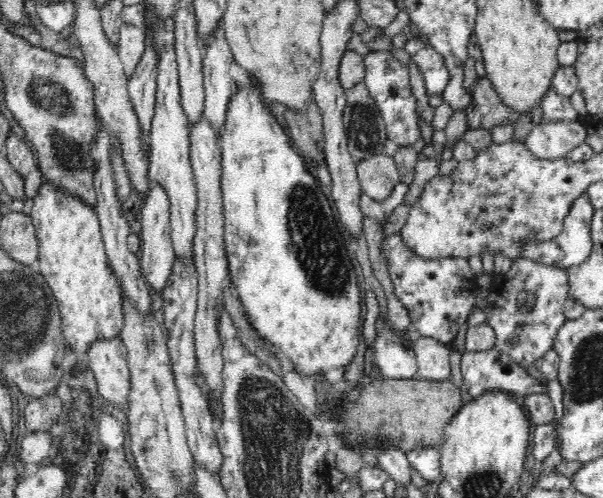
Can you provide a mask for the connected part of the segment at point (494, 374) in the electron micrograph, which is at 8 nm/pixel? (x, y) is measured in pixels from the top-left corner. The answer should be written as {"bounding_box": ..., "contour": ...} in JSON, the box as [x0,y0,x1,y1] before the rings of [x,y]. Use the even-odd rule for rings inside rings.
{"bounding_box":[460,347,546,398],"contour":[[[494,347],[487,351],[465,352],[460,362],[461,373],[463,376],[462,388],[472,397],[479,397],[485,391],[498,389],[506,395],[522,398],[523,395],[533,392],[546,393],[546,384],[540,384],[527,374],[527,369],[515,362],[507,353],[499,351]]]}

